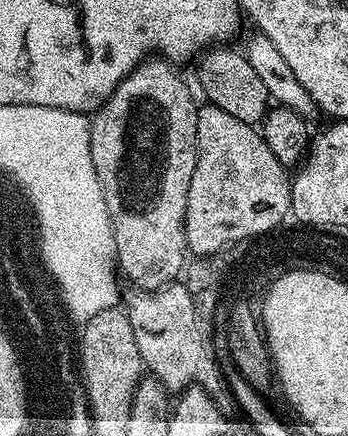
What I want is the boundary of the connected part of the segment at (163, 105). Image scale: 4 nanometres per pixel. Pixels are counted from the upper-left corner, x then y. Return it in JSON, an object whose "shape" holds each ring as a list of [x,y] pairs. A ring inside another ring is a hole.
{"shape":[[[153,56],[148,60],[141,63],[137,66],[136,69],[132,71],[124,80],[121,81],[121,85],[118,86],[116,92],[113,93],[111,97],[103,103],[101,109],[96,111],[92,115],[90,124],[89,124],[89,135],[91,136],[91,164],[95,164],[95,176],[99,176],[99,184],[103,188],[103,200],[107,204],[107,212],[111,216],[111,228],[113,229],[113,239],[115,240],[115,248],[117,249],[117,265],[119,267],[120,273],[125,274],[134,282],[134,287],[140,288],[142,291],[148,292],[150,290],[160,290],[163,286],[168,286],[174,281],[173,278],[177,273],[180,275],[182,271],[186,269],[187,266],[187,247],[185,245],[185,213],[187,212],[187,192],[191,188],[191,176],[195,176],[195,160],[197,159],[197,112],[199,109],[198,103],[193,103],[193,94],[189,91],[189,86],[184,82],[183,79],[177,75],[178,67],[174,63],[168,60],[162,60],[160,57]]]}

